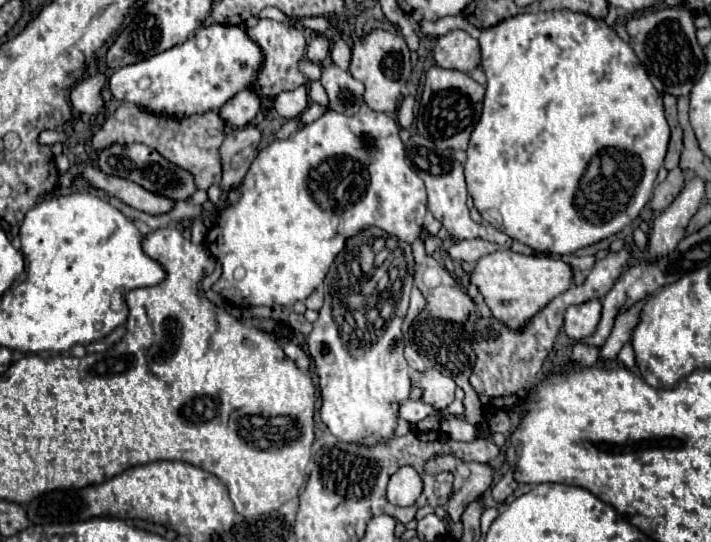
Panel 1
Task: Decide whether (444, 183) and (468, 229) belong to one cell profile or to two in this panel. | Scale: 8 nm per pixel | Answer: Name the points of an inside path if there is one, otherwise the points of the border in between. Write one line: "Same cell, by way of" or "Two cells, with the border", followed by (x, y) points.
Same cell, by way of (451, 214), (459, 225)

